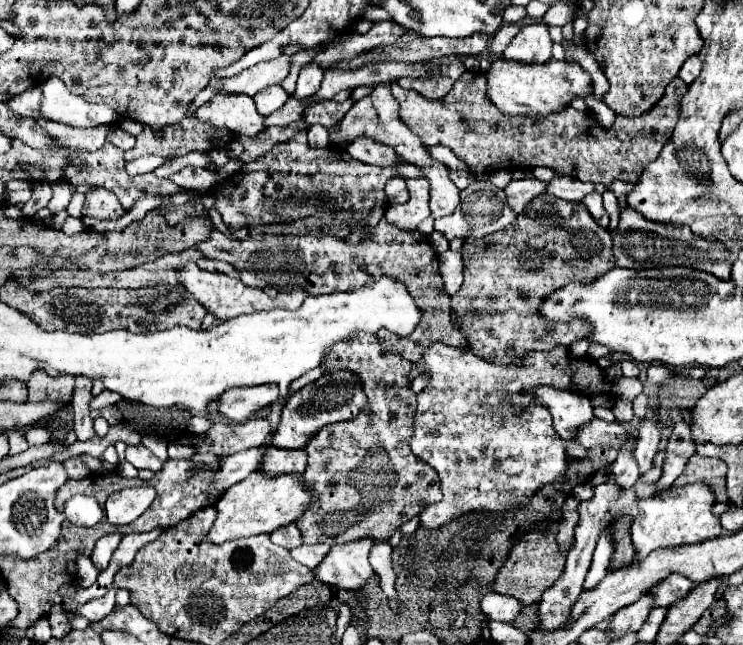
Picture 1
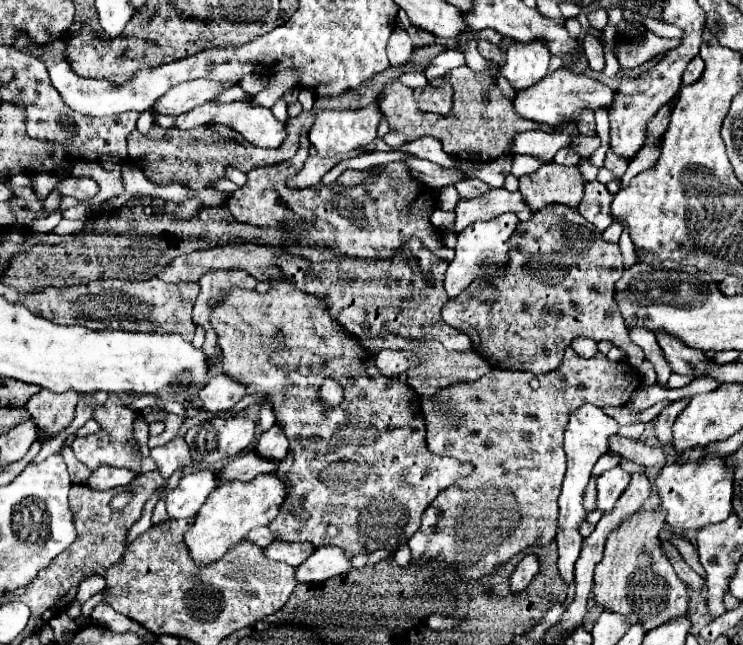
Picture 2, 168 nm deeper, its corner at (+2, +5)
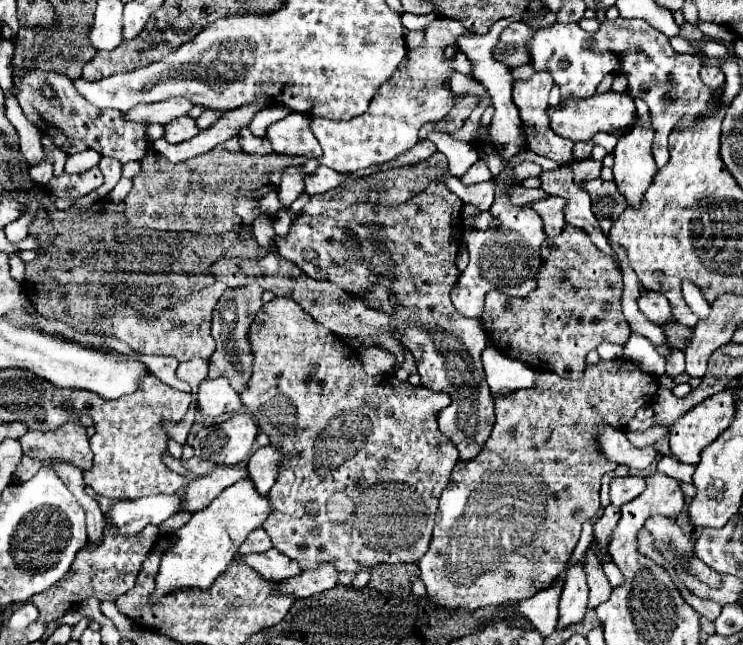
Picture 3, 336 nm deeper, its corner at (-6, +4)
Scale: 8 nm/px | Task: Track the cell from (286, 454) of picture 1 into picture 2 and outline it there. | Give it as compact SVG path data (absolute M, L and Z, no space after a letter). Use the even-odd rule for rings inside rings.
M254 450L252 452L246 452L242 456L236 456L232 458L230 462L226 462L216 478L220 480L220 484L226 484L226 482L232 482L232 480L252 480L254 476L258 474L264 474L264 472L274 472L278 468L278 462L276 460L264 460L260 458Z

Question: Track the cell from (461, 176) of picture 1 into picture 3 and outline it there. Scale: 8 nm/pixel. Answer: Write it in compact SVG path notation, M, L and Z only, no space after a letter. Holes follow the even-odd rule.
M512 185L512 189L508 189L508 197L514 205L526 205L528 201L544 199L546 193L542 189L526 189L522 185Z

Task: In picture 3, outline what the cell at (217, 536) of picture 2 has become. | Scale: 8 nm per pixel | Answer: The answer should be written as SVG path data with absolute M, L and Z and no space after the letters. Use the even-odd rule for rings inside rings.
M252 479L238 481L224 489L224 493L220 493L206 509L192 513L192 519L176 533L178 541L162 557L160 571L156 575L156 591L150 599L158 601L162 595L176 589L208 589L214 579L226 571L226 565L234 559L250 531L260 529L270 513L270 497L260 495Z

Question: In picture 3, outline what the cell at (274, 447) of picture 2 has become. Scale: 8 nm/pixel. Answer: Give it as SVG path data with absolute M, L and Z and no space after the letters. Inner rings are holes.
M266 445L260 447L248 463L250 477L258 489L258 493L268 493L272 485L276 483L276 477L280 473L280 463L284 459L284 453L276 445Z

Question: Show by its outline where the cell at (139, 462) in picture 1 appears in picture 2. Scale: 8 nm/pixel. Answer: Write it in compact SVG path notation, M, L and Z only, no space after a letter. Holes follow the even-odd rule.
M176 436L174 440L170 440L168 444L164 446L158 446L158 448L152 448L150 450L150 456L156 460L158 468L160 468L160 474L168 480L178 468L192 468L196 466L196 462L192 460L190 452L188 452L188 446L184 442L184 438Z

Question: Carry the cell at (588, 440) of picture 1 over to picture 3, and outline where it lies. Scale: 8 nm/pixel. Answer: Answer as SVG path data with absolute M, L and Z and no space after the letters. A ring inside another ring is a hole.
M662 455L658 461L656 461L656 471L668 475L668 477L674 477L678 481L692 481L692 473L694 473L694 467L696 465L684 465L680 461L676 461L676 457L670 457L670 455Z

